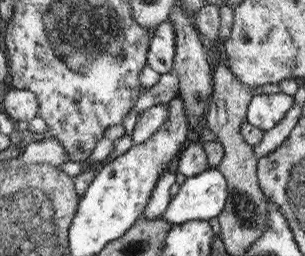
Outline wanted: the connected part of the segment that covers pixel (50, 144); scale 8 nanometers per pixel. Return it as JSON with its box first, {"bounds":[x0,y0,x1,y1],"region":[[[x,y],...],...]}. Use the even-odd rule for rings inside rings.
{"bounds":[18,140,70,168],"region":[[[42,140],[42,142],[30,142],[26,146],[26,150],[18,156],[20,164],[22,166],[28,166],[28,164],[38,164],[38,162],[46,162],[54,168],[58,166],[64,166],[70,158],[68,158],[68,152],[64,150],[64,144],[58,142],[58,140]]]}

